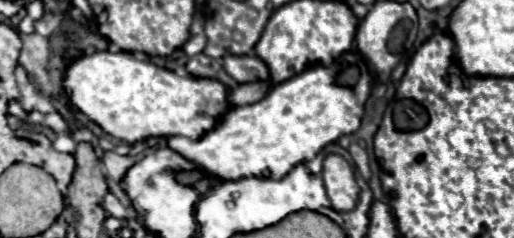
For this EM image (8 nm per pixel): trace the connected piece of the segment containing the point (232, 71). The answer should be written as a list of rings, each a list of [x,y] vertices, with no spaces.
[[[224,56],[222,64],[224,64],[224,70],[238,84],[258,82],[258,80],[268,80],[270,78],[270,72],[268,72],[266,64],[256,56]]]

